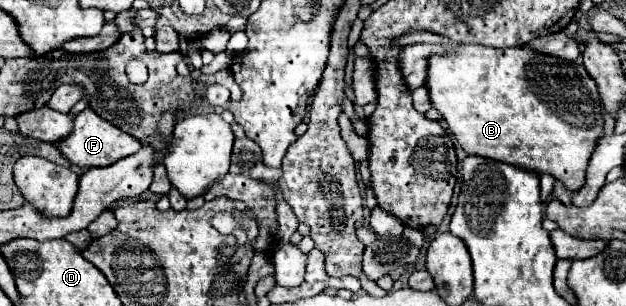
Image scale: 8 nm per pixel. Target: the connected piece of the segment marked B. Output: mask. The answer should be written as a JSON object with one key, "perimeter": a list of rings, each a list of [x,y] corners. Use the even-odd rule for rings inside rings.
{"perimeter":[[[453,44],[451,52],[447,56],[431,56],[429,60],[429,76],[425,80],[425,84],[429,86],[429,96],[431,96],[431,104],[435,110],[439,110],[445,118],[445,122],[449,124],[449,130],[455,134],[455,138],[459,140],[459,144],[463,146],[463,150],[471,156],[483,156],[483,158],[491,158],[497,162],[505,162],[535,174],[551,174],[555,180],[563,182],[567,190],[577,192],[583,184],[585,184],[585,172],[591,160],[591,154],[597,146],[597,140],[603,136],[603,118],[601,118],[601,98],[595,86],[595,80],[587,74],[585,66],[581,62],[569,62],[569,60],[561,60],[561,58],[553,58],[553,56],[545,56],[545,54],[537,54],[527,46],[521,48],[487,48],[487,46],[471,46],[471,44]]]}

